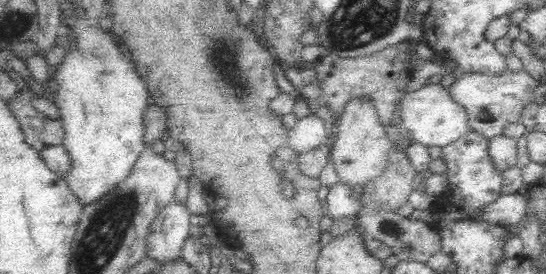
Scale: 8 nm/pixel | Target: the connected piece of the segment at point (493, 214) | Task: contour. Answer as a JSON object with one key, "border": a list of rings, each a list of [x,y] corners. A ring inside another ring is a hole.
{"border":[[[517,192],[503,194],[495,204],[480,211],[480,220],[488,221],[491,224],[500,226],[516,227],[528,212],[525,196]]]}

